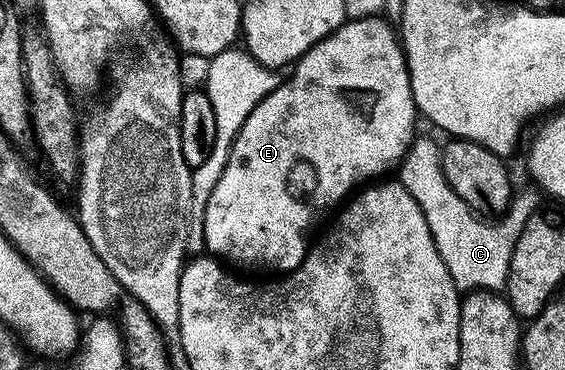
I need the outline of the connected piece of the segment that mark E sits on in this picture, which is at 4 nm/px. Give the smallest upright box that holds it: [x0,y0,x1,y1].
[204,16,417,275]

